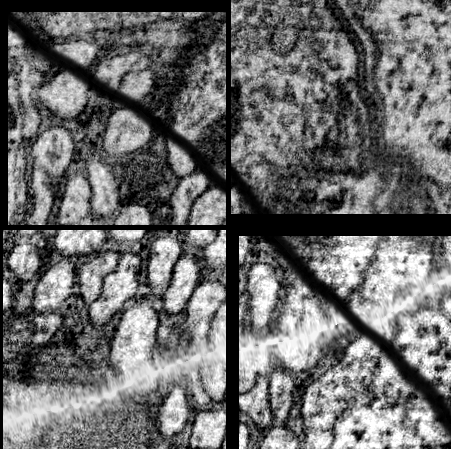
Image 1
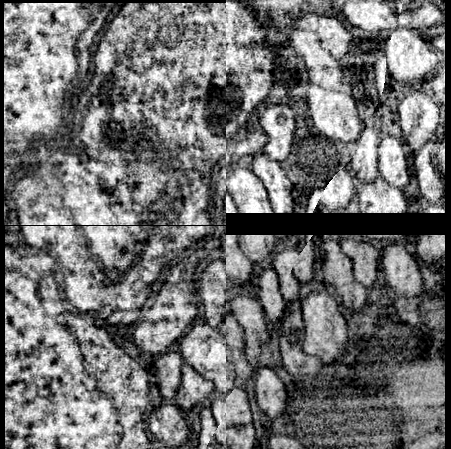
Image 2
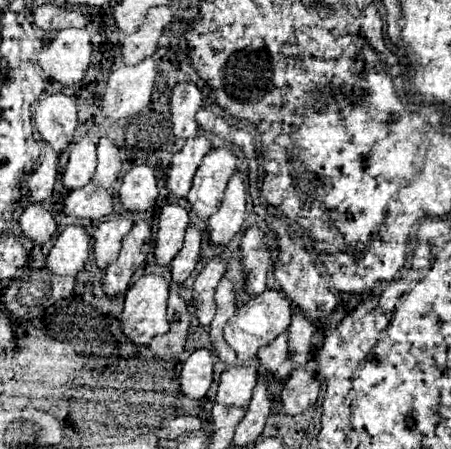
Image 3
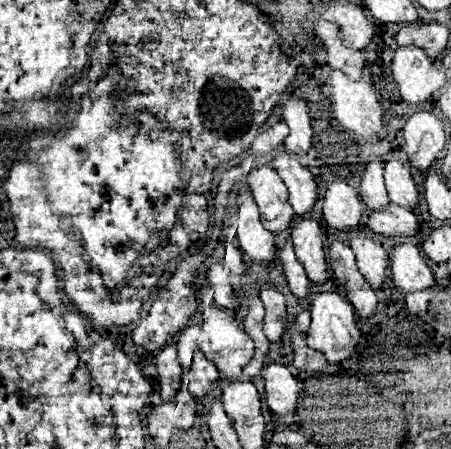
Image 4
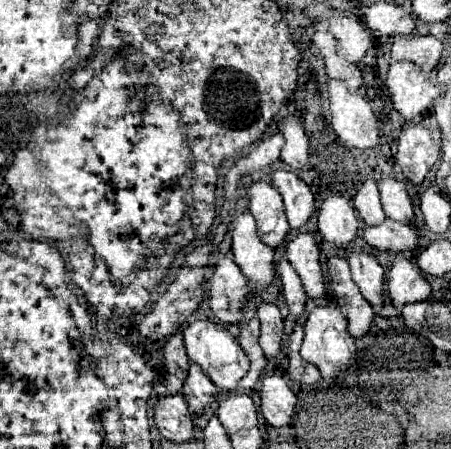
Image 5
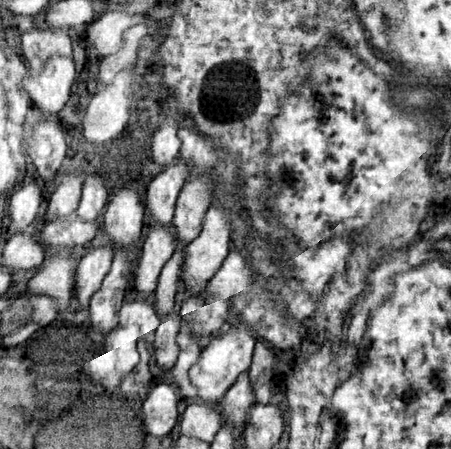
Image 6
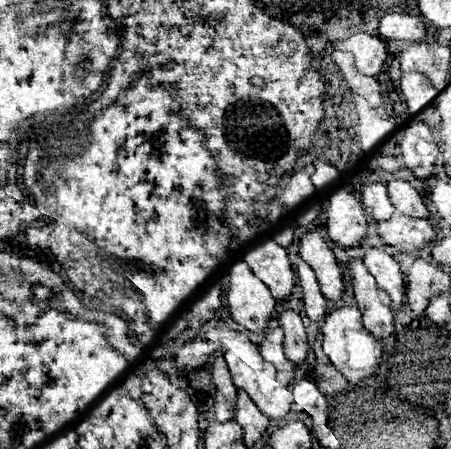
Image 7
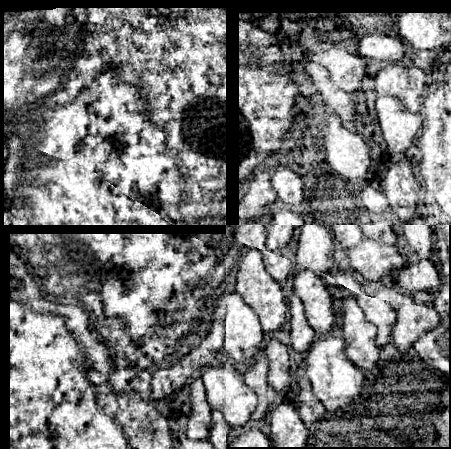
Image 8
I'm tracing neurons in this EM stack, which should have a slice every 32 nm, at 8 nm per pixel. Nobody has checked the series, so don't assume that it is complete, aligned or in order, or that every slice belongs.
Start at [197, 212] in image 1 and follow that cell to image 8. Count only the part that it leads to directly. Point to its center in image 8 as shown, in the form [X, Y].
[251, 235]

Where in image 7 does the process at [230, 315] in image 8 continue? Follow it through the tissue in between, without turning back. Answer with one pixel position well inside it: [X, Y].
[251, 303]

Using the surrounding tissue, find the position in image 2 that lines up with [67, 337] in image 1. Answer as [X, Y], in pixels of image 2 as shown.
[384, 316]

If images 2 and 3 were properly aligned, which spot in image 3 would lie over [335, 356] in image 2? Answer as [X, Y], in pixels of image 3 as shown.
[134, 333]

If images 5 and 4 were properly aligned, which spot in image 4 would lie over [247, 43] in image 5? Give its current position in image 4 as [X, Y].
[242, 54]

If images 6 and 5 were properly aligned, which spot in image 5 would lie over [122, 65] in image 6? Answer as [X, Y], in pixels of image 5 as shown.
[340, 73]

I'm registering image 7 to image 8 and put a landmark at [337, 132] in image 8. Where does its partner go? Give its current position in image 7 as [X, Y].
[370, 121]

